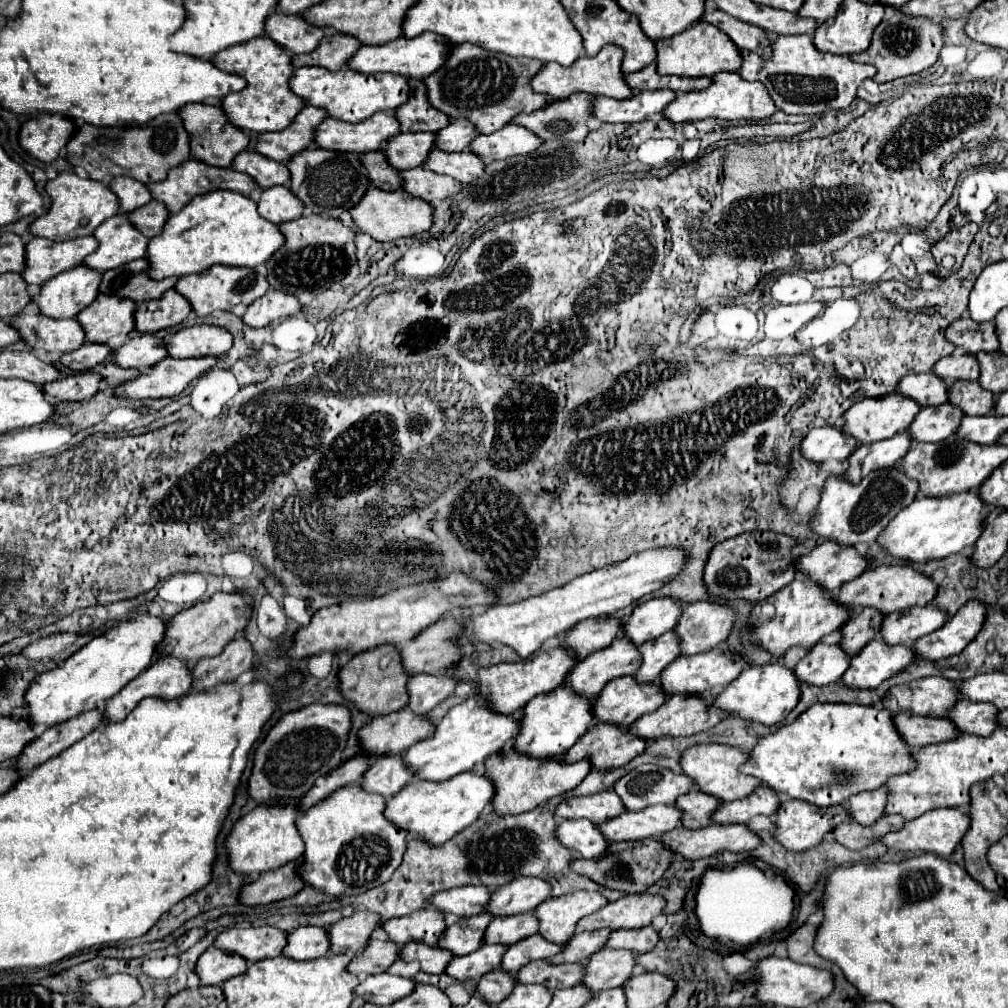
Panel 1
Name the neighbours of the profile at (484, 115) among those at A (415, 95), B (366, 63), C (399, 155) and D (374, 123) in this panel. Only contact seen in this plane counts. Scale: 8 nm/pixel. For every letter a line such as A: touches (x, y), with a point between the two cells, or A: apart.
A: touches (430, 103)
B: touches (440, 67)
C: apart
D: apart

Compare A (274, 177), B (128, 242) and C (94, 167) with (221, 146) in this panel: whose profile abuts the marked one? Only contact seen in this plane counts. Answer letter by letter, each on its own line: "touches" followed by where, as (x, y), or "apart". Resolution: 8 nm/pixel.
A: touches (235, 156)
B: apart
C: touches (186, 132)

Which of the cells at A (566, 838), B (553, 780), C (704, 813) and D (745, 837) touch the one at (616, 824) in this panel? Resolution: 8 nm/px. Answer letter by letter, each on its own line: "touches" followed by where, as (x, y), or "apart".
A: touches (600, 833)
B: apart
C: touches (681, 812)
D: touches (668, 830)

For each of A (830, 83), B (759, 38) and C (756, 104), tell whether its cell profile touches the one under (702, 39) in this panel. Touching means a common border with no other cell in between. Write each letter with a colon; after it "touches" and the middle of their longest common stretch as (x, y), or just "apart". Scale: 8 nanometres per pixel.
A: touches (741, 60)
B: touches (722, 32)
C: touches (724, 71)

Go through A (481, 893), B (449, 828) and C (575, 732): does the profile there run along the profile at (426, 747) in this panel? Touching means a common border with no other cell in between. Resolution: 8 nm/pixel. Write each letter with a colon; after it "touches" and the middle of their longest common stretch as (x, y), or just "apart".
A: apart
B: touches (442, 780)
C: touches (518, 731)

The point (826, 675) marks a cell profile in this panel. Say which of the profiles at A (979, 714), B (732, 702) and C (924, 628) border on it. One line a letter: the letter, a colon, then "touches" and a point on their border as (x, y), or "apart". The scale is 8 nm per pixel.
A: apart
B: touches (796, 675)
C: apart

